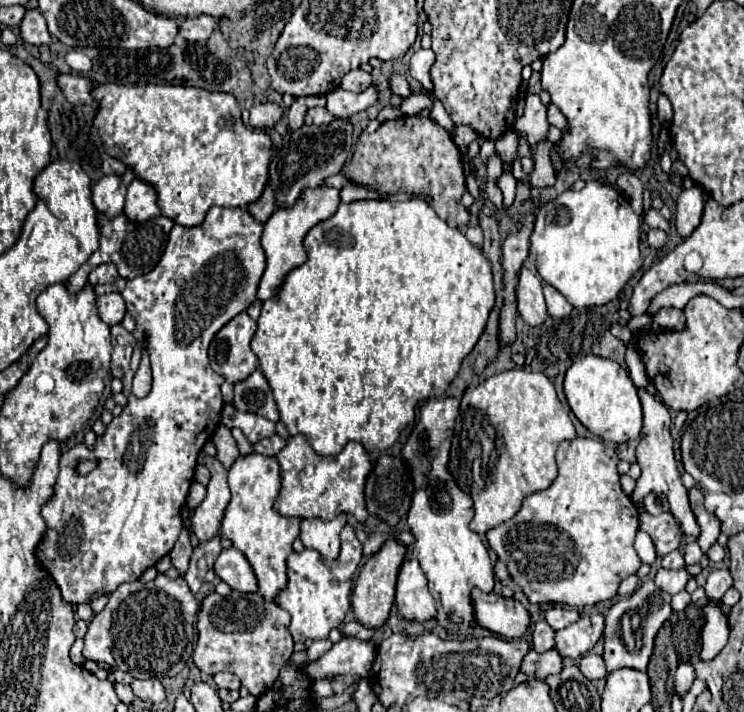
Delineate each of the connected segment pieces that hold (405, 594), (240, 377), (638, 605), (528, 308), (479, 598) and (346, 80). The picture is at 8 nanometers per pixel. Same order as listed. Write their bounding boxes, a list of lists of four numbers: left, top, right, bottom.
[[395,558,435,620],[209,312,259,382],[603,580,671,674],[517,266,547,326],[471,588,529,640],[341,70,371,92]]

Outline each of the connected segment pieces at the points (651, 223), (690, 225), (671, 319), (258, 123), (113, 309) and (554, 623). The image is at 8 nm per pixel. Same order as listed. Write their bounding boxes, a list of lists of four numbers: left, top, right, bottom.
[[643,208,669,230],[675,186,703,238],[653,308,683,328],[251,102,283,128],[97,292,127,326],[545,606,579,630]]

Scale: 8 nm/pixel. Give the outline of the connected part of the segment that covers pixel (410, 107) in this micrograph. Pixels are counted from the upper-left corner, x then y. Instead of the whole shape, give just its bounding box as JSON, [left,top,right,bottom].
[399,90,431,116]

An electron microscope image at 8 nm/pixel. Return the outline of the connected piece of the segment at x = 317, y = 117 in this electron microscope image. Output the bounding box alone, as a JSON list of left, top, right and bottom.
[305,108,333,126]

